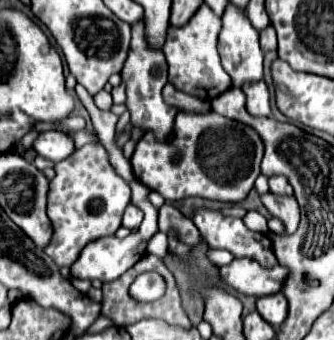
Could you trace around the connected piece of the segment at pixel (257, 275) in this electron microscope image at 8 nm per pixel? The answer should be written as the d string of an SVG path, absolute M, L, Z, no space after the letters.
M240 257L236 263L222 267L220 277L226 285L234 287L236 291L244 295L274 295L280 293L284 283L290 277L290 269L284 265L274 265L274 267L262 267L254 259Z

